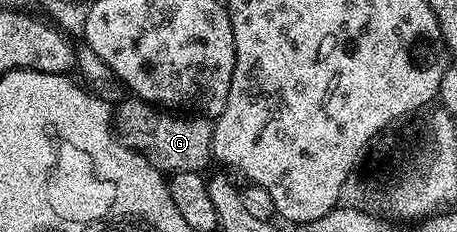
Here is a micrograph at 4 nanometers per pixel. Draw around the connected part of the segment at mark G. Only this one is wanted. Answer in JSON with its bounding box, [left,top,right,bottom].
[115,96,213,176]

